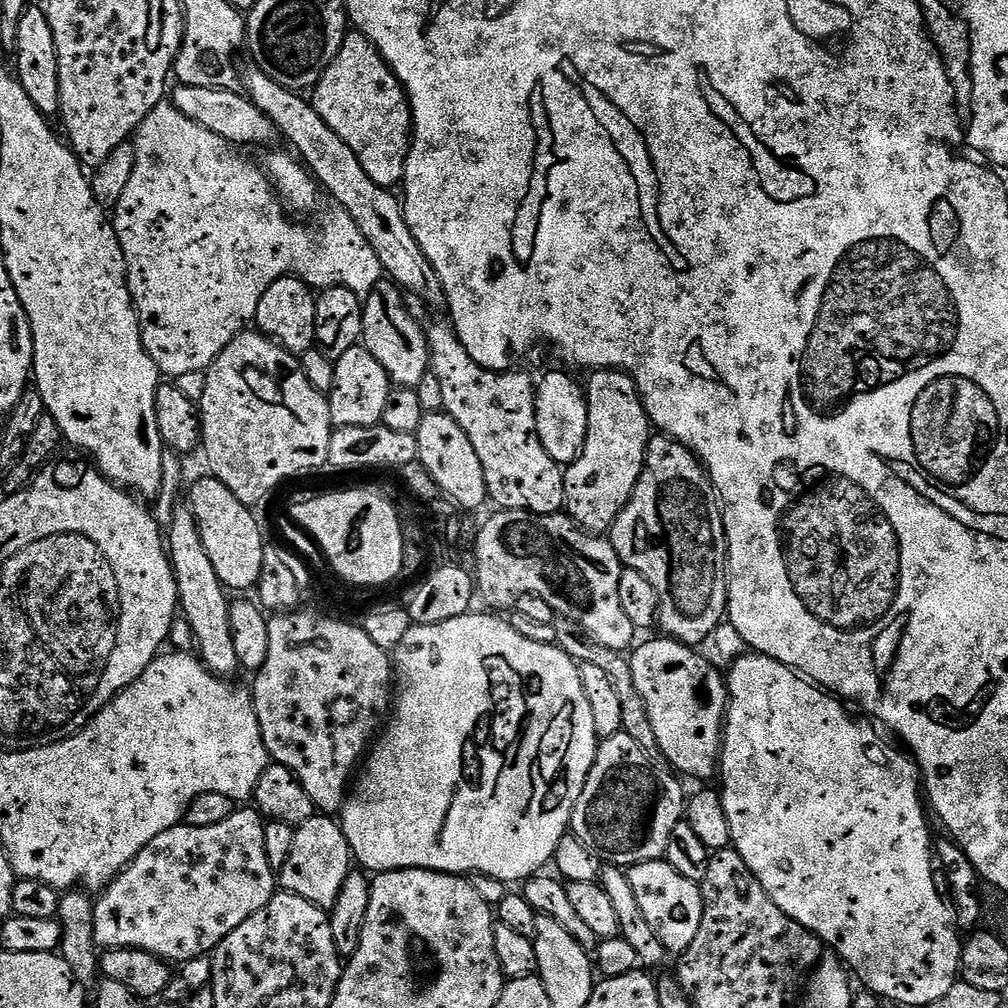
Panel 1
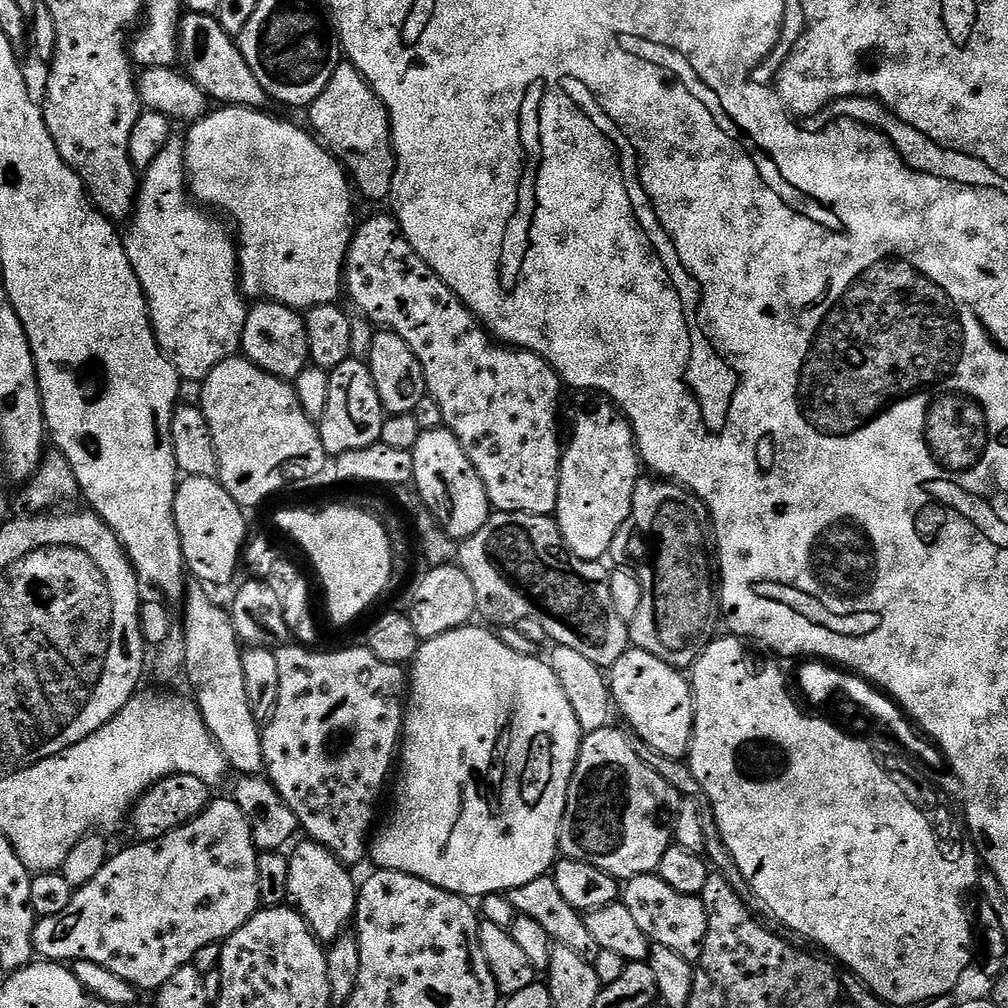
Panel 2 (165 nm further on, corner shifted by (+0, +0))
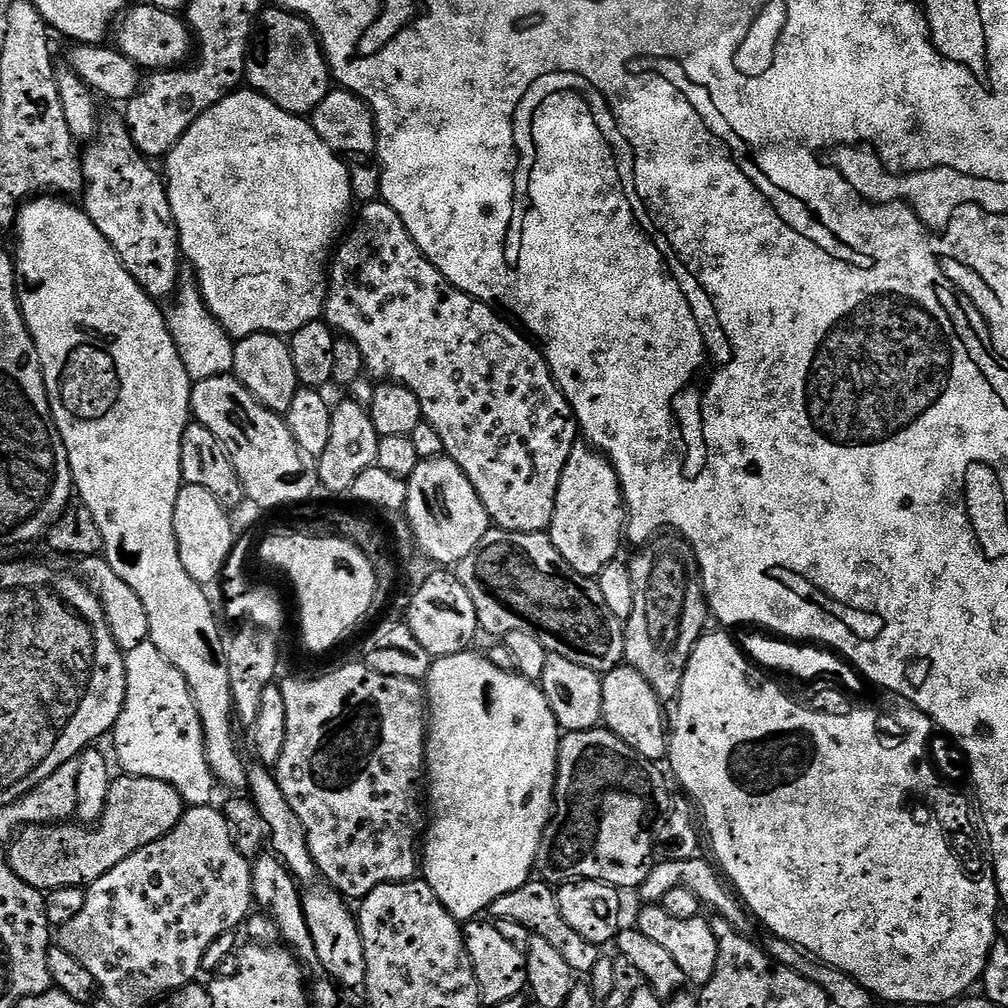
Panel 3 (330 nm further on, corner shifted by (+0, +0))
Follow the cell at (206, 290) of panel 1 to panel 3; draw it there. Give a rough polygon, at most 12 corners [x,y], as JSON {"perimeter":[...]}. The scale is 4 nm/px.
{"perimeter":[[181,283],[168,329],[195,382],[231,373],[233,337]]}

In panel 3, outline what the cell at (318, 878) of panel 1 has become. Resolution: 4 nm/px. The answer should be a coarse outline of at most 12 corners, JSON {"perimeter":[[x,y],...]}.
{"perimeter":[[324,882],[302,899],[314,959],[363,989],[366,954],[349,901]]}

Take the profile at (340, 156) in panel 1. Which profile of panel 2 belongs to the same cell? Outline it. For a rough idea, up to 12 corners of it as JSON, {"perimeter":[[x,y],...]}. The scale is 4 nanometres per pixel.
{"perimeter":[[207,12],[180,17],[189,80],[227,107],[263,109],[262,84]]}

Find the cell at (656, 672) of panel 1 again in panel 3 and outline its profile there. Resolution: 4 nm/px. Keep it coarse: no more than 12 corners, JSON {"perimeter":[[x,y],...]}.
{"perimeter":[[638,670],[603,673],[603,727],[649,762],[668,755],[665,705]]}

